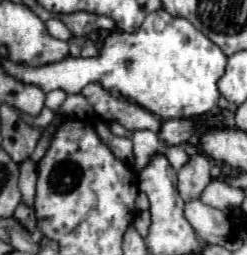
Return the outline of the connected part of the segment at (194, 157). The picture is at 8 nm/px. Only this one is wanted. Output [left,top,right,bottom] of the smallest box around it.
[177,144,211,202]

